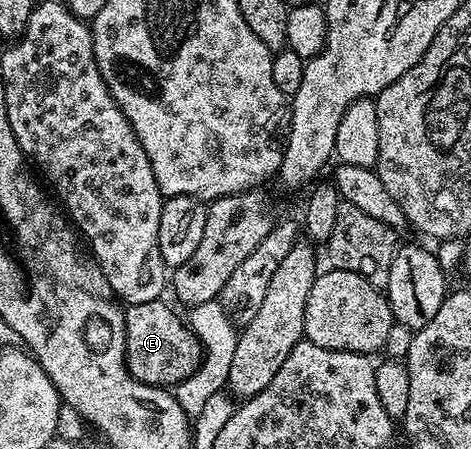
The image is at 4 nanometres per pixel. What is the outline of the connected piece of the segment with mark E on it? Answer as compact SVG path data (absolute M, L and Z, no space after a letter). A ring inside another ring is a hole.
M166 300L126 306L126 366L136 380L149 386L173 388L198 371L203 348L189 325Z

